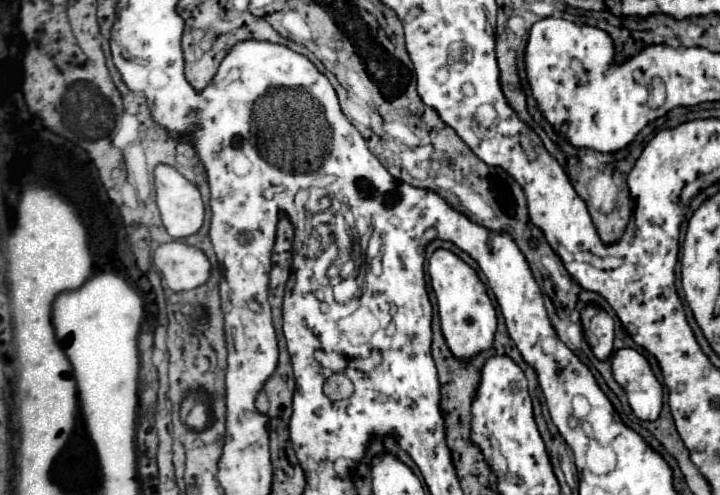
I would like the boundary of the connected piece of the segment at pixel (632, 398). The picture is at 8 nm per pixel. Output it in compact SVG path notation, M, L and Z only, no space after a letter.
M632 348L618 350L612 358L612 370L616 382L626 390L634 416L646 422L658 420L664 394L646 358Z

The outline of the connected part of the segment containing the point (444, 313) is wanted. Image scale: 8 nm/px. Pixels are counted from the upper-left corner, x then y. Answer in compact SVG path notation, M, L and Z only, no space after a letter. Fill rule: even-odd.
M436 250L428 260L428 274L432 280L432 290L438 302L440 330L446 340L446 346L456 360L468 364L480 352L492 348L496 332L496 310L486 294L486 286L480 282L478 274L456 254L448 250Z

